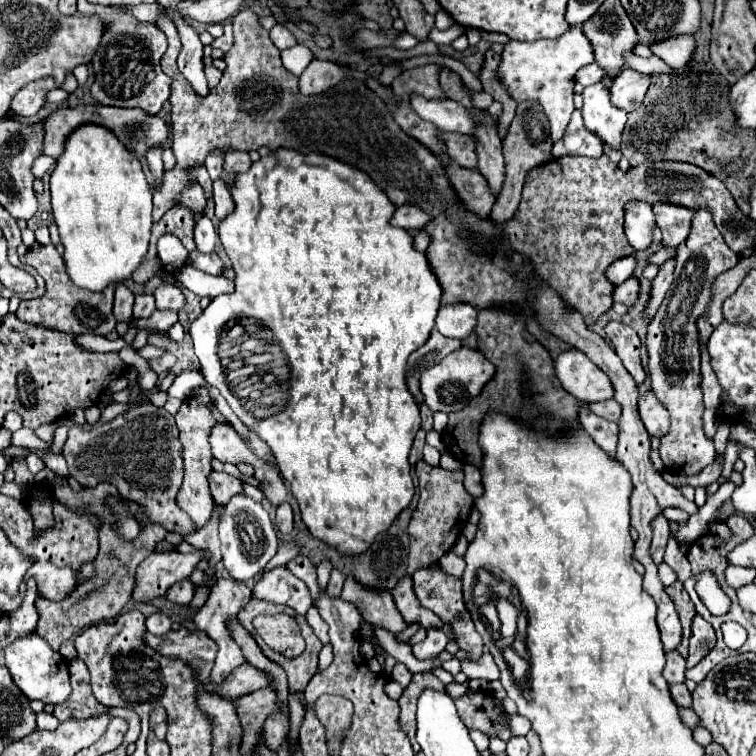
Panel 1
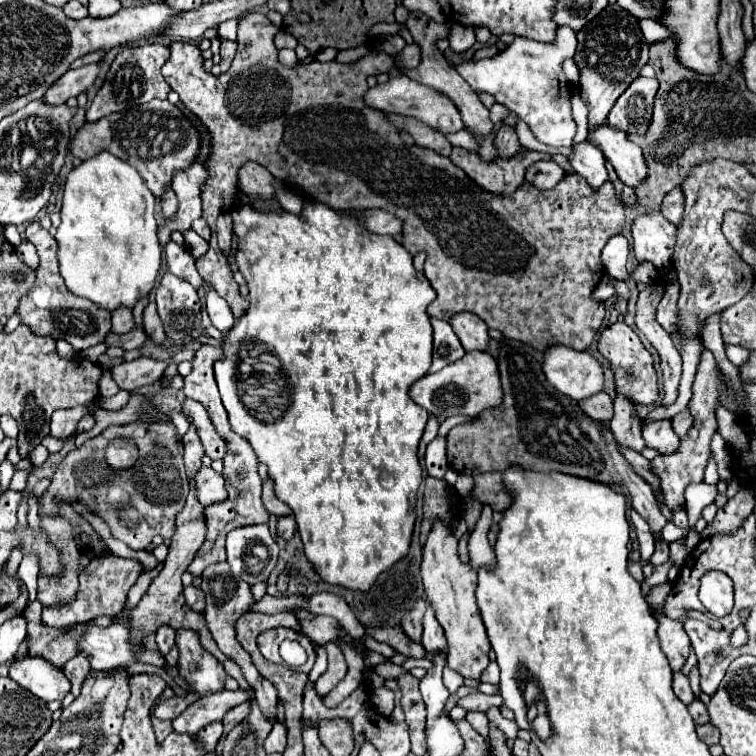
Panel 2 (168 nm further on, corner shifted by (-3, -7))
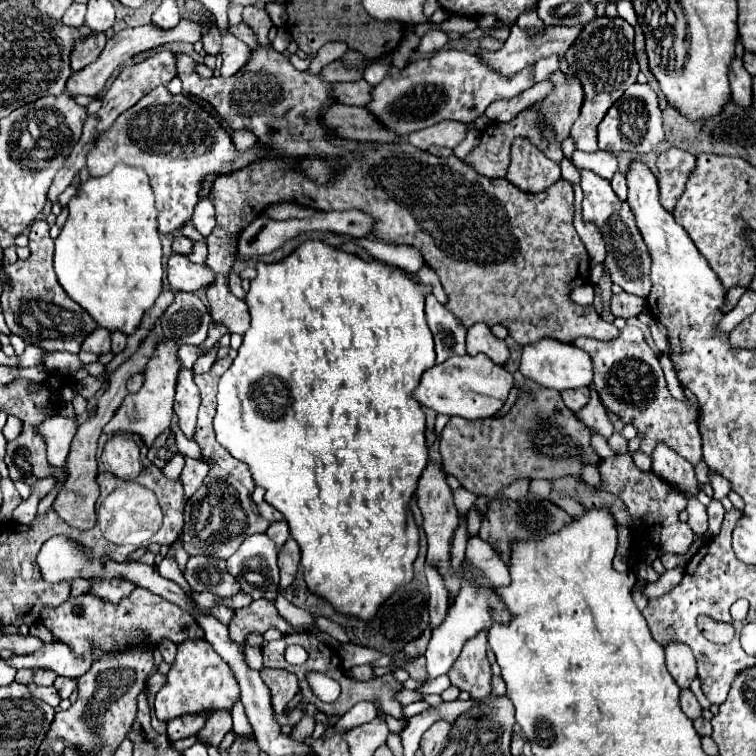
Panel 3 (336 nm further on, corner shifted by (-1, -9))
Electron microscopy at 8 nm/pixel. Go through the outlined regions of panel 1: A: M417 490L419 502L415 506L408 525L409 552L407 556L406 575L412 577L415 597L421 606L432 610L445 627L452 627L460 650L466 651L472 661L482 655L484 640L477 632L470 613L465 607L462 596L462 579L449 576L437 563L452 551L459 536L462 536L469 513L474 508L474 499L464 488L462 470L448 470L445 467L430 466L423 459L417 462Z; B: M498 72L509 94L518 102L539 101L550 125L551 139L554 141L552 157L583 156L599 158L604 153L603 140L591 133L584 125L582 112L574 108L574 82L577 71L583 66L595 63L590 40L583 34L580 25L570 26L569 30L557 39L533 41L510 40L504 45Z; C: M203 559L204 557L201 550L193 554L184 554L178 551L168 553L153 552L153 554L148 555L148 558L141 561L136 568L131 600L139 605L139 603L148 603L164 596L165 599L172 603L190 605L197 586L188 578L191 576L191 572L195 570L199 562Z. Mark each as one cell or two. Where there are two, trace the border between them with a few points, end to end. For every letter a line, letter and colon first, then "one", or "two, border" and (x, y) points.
A: two, border (436, 566), (419, 567), (412, 576)
B: two, border (576, 109), (571, 114), (563, 135), (554, 142)
C: two, border (187, 579), (181, 579), (174, 583), (164, 595)

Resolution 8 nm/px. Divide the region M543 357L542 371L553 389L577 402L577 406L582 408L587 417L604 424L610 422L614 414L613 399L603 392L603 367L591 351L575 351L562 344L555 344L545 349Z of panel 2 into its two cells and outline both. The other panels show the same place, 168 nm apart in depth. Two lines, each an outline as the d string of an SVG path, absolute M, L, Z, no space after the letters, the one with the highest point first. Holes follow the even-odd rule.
M562 344L545 349L542 371L553 389L574 402L603 392L603 367L591 351L575 351Z
M605 392L596 393L596 395L586 397L586 400L577 401L577 406L582 408L587 417L604 424L610 422L614 414L613 399Z

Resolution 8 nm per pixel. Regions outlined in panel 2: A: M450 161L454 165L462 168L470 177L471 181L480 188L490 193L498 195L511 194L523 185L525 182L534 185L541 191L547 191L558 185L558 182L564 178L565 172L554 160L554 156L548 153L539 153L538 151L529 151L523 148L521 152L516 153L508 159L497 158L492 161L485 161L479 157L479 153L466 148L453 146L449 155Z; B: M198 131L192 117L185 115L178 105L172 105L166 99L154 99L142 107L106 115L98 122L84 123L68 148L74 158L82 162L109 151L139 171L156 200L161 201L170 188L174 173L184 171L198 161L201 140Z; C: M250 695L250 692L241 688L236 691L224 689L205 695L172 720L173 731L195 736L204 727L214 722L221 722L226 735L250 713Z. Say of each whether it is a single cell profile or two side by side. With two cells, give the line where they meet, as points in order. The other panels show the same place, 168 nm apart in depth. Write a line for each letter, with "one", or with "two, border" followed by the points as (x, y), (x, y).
A: two, border (553, 159), (532, 162), (525, 169), (525, 181)
B: one
C: two, border (248, 700), (236, 704), (222, 718), (221, 722)

